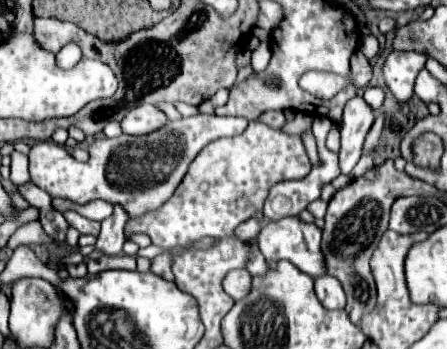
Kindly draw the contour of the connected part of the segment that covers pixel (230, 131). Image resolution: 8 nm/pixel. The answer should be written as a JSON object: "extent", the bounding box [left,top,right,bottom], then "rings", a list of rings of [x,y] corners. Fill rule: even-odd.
{"extent":[30,115,236,217],"rings":[[[196,115],[196,117],[184,117],[178,121],[166,123],[162,129],[144,135],[144,137],[132,137],[132,135],[120,135],[116,139],[98,139],[90,147],[90,161],[80,163],[70,157],[66,147],[56,145],[52,141],[40,141],[30,151],[30,177],[34,185],[44,189],[50,197],[64,197],[78,205],[84,205],[92,199],[104,199],[108,203],[122,203],[122,207],[128,211],[130,217],[142,215],[146,211],[158,209],[166,199],[172,197],[174,189],[180,185],[182,177],[188,171],[188,165],[194,161],[194,157],[206,147],[210,141],[220,137],[232,137],[236,135],[236,117],[218,117],[218,115]]]}

